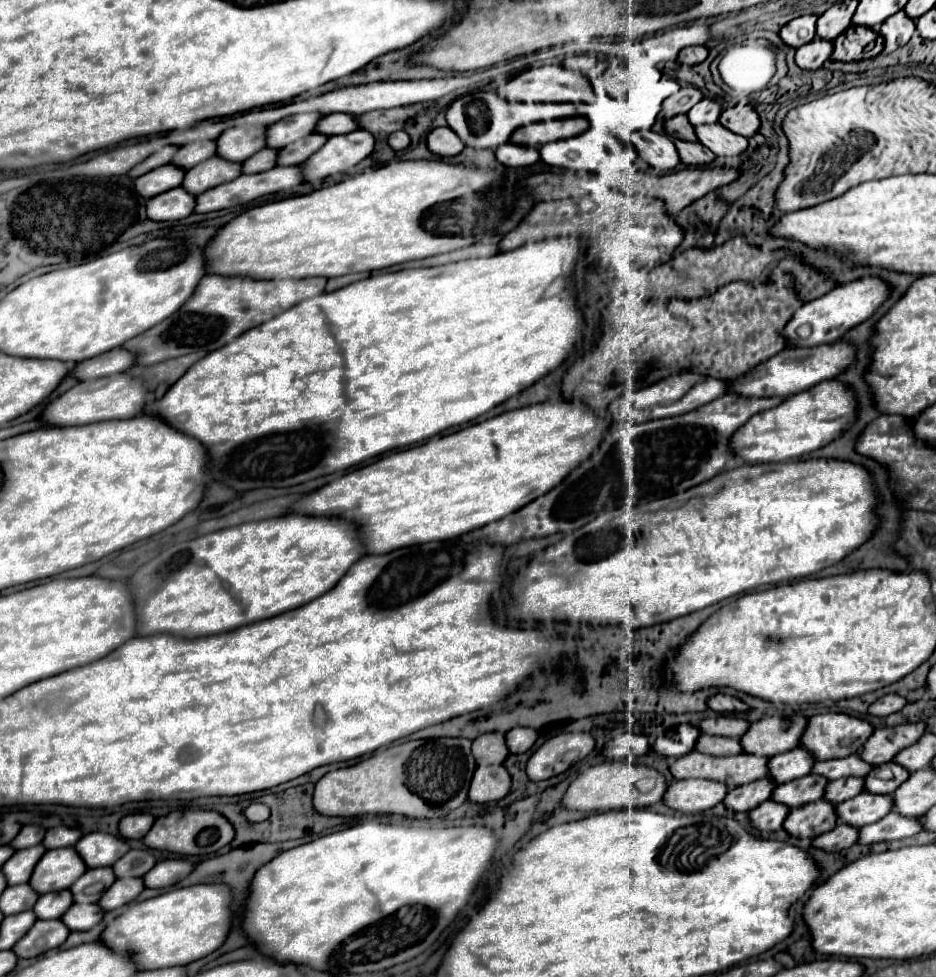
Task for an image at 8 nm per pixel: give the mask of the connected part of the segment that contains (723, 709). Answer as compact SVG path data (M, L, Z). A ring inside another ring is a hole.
M717 693L717 695L709 697L707 705L709 705L709 709L713 709L717 713L731 713L731 711L747 711L749 709L743 701L739 701L733 695L727 695L727 693Z

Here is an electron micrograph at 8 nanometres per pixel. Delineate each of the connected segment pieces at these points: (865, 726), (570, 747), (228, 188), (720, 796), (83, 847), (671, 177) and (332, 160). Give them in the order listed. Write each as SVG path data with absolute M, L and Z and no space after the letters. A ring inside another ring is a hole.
M821 713L811 717L811 725L807 725L801 745L807 747L817 761L847 757L863 749L873 729L875 727L869 721L847 713ZM847 737L853 739L851 745L841 745Z
M561 733L561 735L555 735L551 739L547 739L529 759L527 763L527 775L531 781L543 781L543 779L549 779L549 777L555 777L559 773L563 773L565 769L569 769L571 761L565 761L565 757L569 753L575 755L575 761L581 761L585 759L591 751L595 749L595 739L591 733Z
M287 165L287 167L275 167L263 173L255 175L243 175L235 181L223 183L219 187L213 187L197 197L195 213L209 213L219 211L235 205L247 205L253 199L259 199L263 195L273 195L291 187L297 187L305 181L303 167L301 165Z
M711 779L673 781L665 793L665 803L683 813L707 811L719 805L727 795L727 785Z
M103 831L87 833L75 845L75 851L81 855L81 859L87 863L89 869L111 867L129 849L131 847L123 837L115 837L115 835L103 833Z
M685 167L681 171L669 171L655 177L649 195L663 199L669 213L679 213L707 193L733 183L739 175L739 169L729 167Z
M365 129L329 137L329 143L323 149L319 149L319 153L313 153L309 161L305 161L307 181L315 187L321 185L325 177L355 167L359 161L371 155L373 147L375 147L375 135Z

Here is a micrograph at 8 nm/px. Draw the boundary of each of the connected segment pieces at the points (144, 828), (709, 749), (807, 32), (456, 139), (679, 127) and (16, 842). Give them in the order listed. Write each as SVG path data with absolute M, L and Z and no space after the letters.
M133 813L125 815L119 823L119 833L127 839L143 839L145 833L151 829L155 817L151 813Z
M701 735L695 749L701 753L711 755L727 755L727 753L741 753L741 741L735 737L717 737L717 735Z
M803 15L803 17L789 21L779 31L779 35L787 45L797 49L797 47L809 43L815 37L815 23L817 23L817 15Z
M451 127L433 129L427 137L427 145L435 155L441 155L441 157L453 157L453 155L461 153L465 147L461 137Z
M677 115L677 117L673 117L673 119L667 119L667 121L665 121L665 131L667 131L669 137L675 137L675 139L697 141L695 131L693 131L693 125L691 125L691 121L687 119L687 115Z
M23 825L23 829L11 841L11 845L15 849L27 849L27 847L33 847L33 845L41 843L43 837L45 837L45 827L41 827L41 825Z

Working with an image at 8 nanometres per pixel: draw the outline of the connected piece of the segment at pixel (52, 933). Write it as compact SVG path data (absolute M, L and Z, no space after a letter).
M53 919L53 921L37 921L29 933L13 947L13 951L23 957L39 957L51 949L57 949L65 943L65 939L69 937L69 929L67 925L63 925L61 919Z

